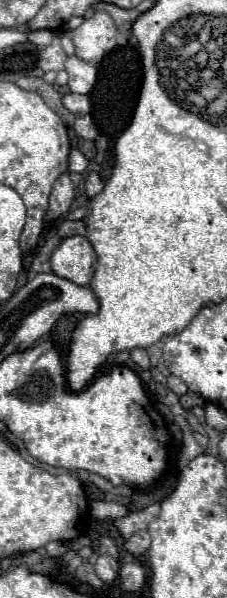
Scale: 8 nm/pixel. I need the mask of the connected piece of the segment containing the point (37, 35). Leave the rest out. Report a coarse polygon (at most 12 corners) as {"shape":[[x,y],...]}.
{"shape":[[47,29],[29,31],[29,43],[45,47],[55,39]]}

